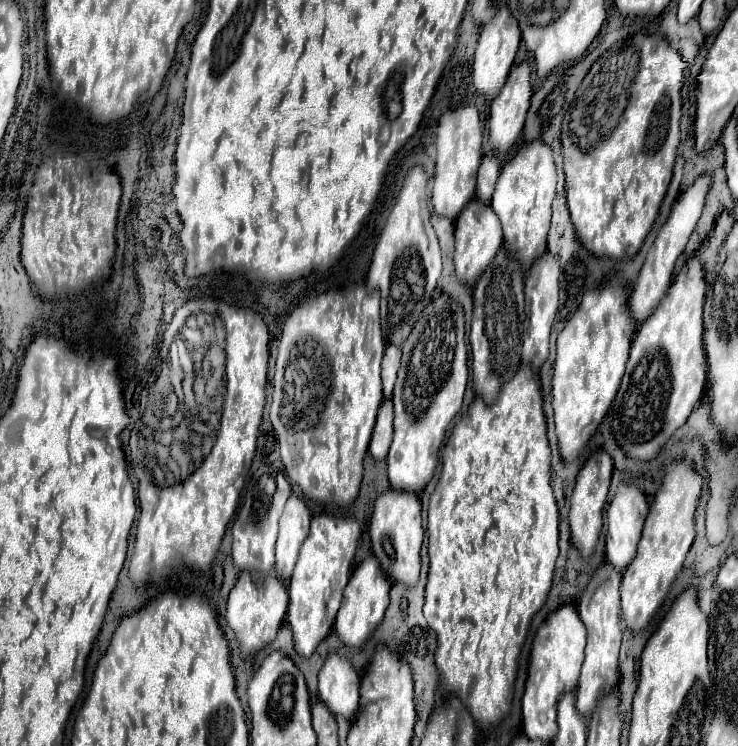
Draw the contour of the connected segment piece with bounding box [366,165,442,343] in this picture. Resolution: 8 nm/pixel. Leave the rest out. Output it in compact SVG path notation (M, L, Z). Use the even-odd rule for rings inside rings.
M416 165L406 173L402 189L396 195L396 203L386 219L370 261L366 285L370 291L380 291L380 319L386 343L406 341L422 309L430 303L442 271L440 247L430 223L426 183L428 175L422 165Z

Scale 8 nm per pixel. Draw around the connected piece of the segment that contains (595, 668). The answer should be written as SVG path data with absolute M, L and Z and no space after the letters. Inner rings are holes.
M602 563L594 571L590 583L586 585L586 589L582 591L582 595L578 599L578 615L588 631L586 659L584 659L582 673L580 673L578 687L576 687L576 697L578 697L576 709L582 715L590 715L592 709L596 707L598 695L602 691L612 689L618 683L618 649L620 649L620 641L622 641L620 595L618 595L620 581L622 581L622 575L610 563Z

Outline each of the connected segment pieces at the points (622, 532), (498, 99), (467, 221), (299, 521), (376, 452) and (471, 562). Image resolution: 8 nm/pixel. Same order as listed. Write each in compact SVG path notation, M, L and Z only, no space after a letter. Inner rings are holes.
M618 485L610 505L608 505L608 513L606 513L606 521L608 521L608 531L606 531L606 559L618 569L624 571L628 567L628 563L634 559L636 555L636 545L640 541L640 533L642 533L642 525L644 519L648 515L648 501L646 495L636 489L634 485Z
M526 61L514 65L510 75L490 105L490 143L500 151L508 151L522 133L526 111L530 107L532 85L530 65Z
M472 199L466 207L464 213L456 219L456 255L454 255L454 265L456 265L456 277L460 283L474 285L480 273L492 263L496 251L502 245L502 229L496 213L490 209L490 205L484 205L480 199Z
M290 497L286 501L284 513L280 517L280 531L276 541L276 575L282 581L288 581L300 551L300 545L308 537L310 511L302 499Z
M384 399L378 411L378 417L376 417L376 427L374 427L370 449L368 449L374 459L384 459L388 455L390 441L392 441L392 417L394 417L392 401Z
M520 365L516 371L516 377L500 389L500 397L496 397L494 403L486 405L482 397L476 397L468 411L462 415L462 419L454 425L444 449L442 449L442 473L440 481L430 497L430 509L428 509L428 555L430 555L430 571L428 571L428 583L426 583L426 605L424 605L424 617L428 625L438 635L438 649L436 649L436 667L440 673L440 683L444 693L460 697L478 725L482 729L488 729L490 725L498 723L504 713L510 711L512 701L512 685L516 679L518 669L518 655L526 641L528 625L536 611L544 605L546 595L552 585L552 573L554 563L558 557L558 507L552 493L552 465L550 465L550 447L546 439L546 419L542 411L542 393L540 393L540 379L530 365Z

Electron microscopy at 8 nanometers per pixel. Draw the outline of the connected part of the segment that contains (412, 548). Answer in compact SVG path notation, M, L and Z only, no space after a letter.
M388 489L374 503L374 513L370 519L370 539L372 551L380 561L382 571L392 581L402 581L408 587L416 585L420 575L420 547L422 547L422 519L420 519L420 499L412 491Z

